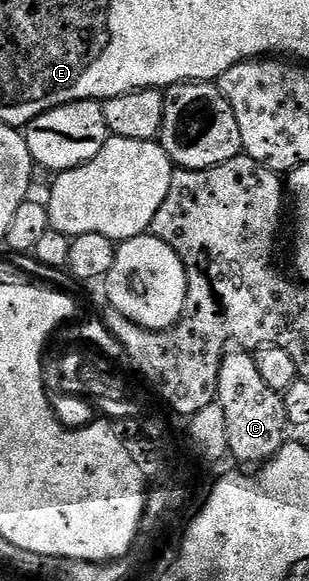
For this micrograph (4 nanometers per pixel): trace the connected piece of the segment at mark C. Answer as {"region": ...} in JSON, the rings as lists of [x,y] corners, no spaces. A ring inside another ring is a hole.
{"region":[[[229,351],[222,356],[216,401],[223,407],[223,416],[227,419],[227,443],[232,460],[246,461],[247,464],[253,465],[252,467],[257,467],[281,450],[287,440],[285,429],[290,428],[285,410],[285,399],[282,394],[271,391],[267,383],[263,383],[263,378],[259,375],[259,367],[255,367],[252,352]]]}

